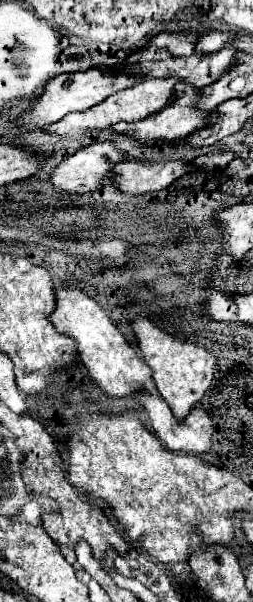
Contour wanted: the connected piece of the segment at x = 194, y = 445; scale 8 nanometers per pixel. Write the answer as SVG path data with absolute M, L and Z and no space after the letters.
M141 389L137 397L147 409L151 425L167 449L189 455L207 453L211 449L213 427L207 411L193 407L193 411L185 417L185 423L177 423L177 419L173 419L173 413L169 411L169 405L157 391Z

